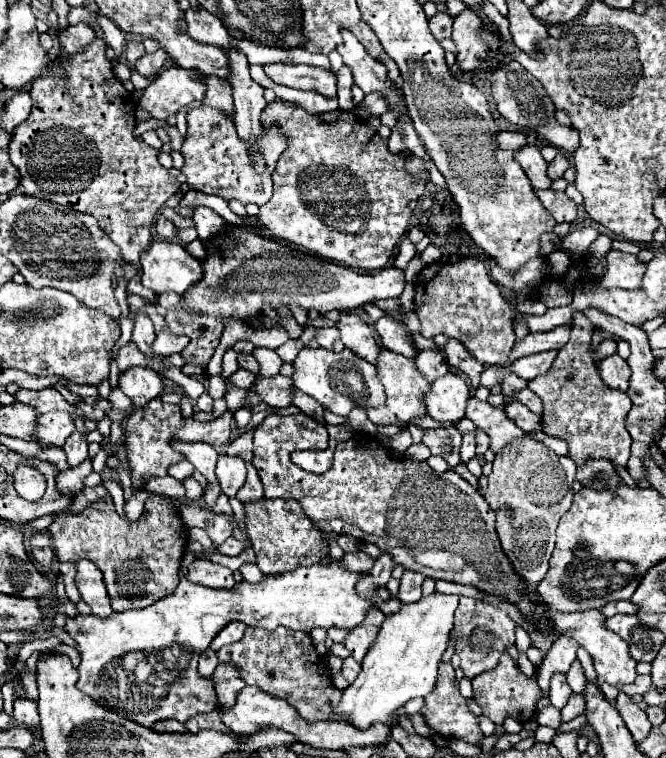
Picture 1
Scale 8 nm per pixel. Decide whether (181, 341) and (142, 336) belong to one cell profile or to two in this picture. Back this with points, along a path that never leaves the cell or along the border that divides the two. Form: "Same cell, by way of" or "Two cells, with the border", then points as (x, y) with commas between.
Two cells, with the border (146, 314), (153, 321), (155, 329), (155, 339), (153, 340), (152, 345), (153, 354)

